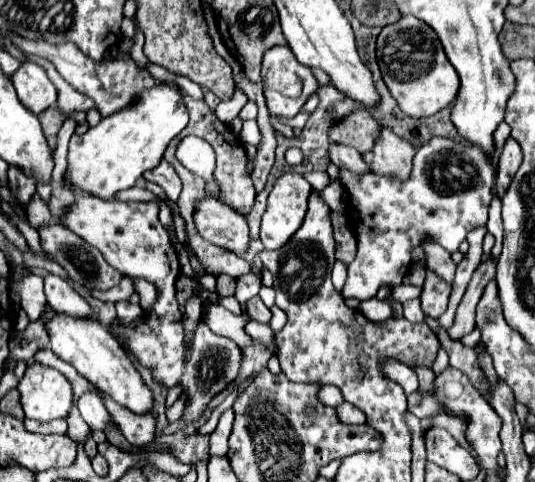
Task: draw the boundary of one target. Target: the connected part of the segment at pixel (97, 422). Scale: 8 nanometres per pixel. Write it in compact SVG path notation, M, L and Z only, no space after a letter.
M86 391L78 399L78 411L80 411L82 419L90 425L92 431L104 431L106 423L110 421L110 413L106 411L104 403L100 401L100 397L96 393L90 393L90 391Z

